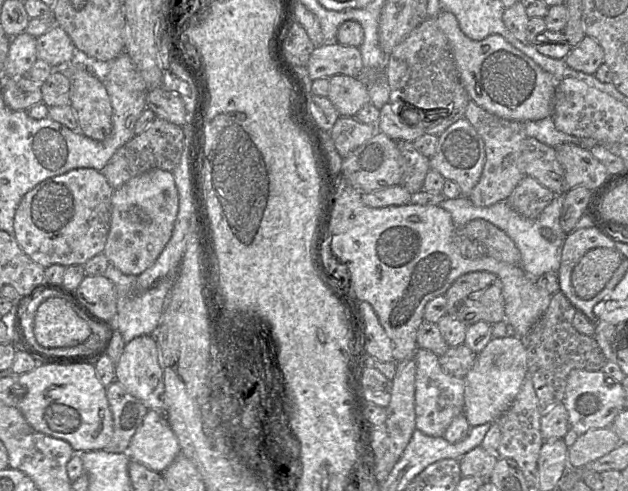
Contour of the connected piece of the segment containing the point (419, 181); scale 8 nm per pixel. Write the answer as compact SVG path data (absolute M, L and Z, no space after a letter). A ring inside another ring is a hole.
M395 141L402 159L400 184L410 194L423 189L426 174L430 170L430 159L416 150L413 141Z

